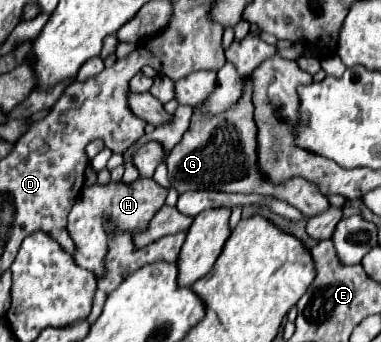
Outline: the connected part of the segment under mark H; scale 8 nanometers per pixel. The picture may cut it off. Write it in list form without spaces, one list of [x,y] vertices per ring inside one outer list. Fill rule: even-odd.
[[[138,179],[132,185],[122,183],[108,183],[108,185],[92,185],[90,189],[82,189],[82,195],[78,197],[76,205],[72,207],[68,215],[68,233],[74,241],[76,253],[74,261],[78,261],[80,267],[100,275],[104,271],[104,255],[106,255],[106,231],[104,223],[106,219],[114,221],[118,229],[122,231],[144,231],[148,227],[148,221],[154,217],[154,213],[164,205],[166,189],[154,183],[154,179]]]

